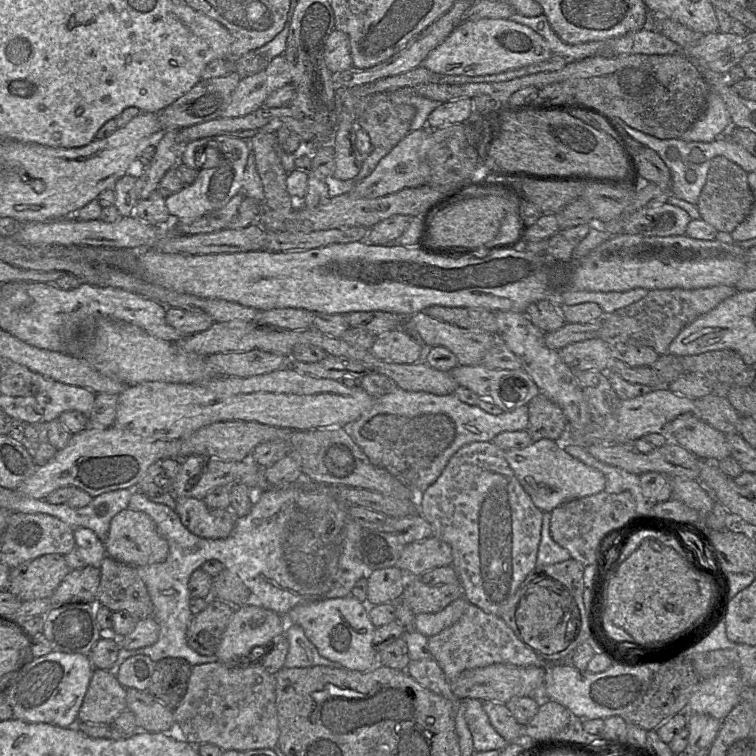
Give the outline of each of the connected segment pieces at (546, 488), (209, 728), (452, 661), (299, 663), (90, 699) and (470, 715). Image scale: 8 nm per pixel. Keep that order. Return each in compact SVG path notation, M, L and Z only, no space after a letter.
M540 439L522 449L505 450L505 458L523 489L542 512L551 512L566 502L597 494L605 489L604 474L568 454L562 442Z
M219 661L193 666L185 696L173 713L180 739L192 745L211 743L223 751L249 751L278 744L275 678L259 661L244 667L226 667Z
M473 604L469 605L455 624L428 637L428 649L448 680L454 680L465 670L496 663L519 667L546 665L544 659L519 639L500 617L487 613Z
M287 624L285 628L285 637L289 643L288 653L284 662L285 668L312 666L343 668L339 663L322 657L299 625Z
M94 669L78 720L111 724L125 710L128 710L126 688L108 670Z
M460 699L463 701L463 712L473 739L474 752L502 750L508 743L494 729L478 699Z

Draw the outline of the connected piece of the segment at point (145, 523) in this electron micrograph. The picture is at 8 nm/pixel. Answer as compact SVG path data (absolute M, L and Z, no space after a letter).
M128 508L111 519L109 531L103 544L108 557L136 567L163 562L169 552L167 541L159 535L150 516Z

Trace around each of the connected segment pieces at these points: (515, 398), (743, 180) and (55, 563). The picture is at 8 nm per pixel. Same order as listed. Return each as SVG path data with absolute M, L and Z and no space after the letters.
M457 365L450 371L459 386L466 387L481 399L489 399L504 412L528 405L530 400L540 393L538 386L523 369L489 369L485 366Z
M714 157L697 203L701 218L718 232L731 233L747 218L753 205L754 195L748 184L748 173L725 157Z
M43 555L11 569L7 590L22 602L49 599L70 571L63 555Z

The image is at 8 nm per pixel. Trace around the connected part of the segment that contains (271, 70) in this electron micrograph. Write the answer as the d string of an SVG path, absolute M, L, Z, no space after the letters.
M282 54L270 60L262 71L240 79L230 103L220 117L234 118L250 114L261 108L273 91L287 84L291 84L291 71Z

